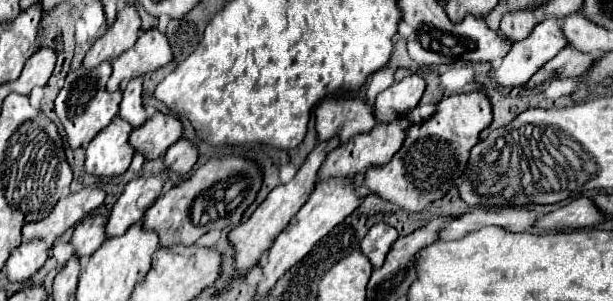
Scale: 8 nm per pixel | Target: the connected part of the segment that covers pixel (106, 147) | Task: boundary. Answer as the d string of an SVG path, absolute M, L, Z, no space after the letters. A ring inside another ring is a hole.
M114 118L88 146L84 168L90 176L114 178L128 170L134 150L128 144L132 128L120 118Z

